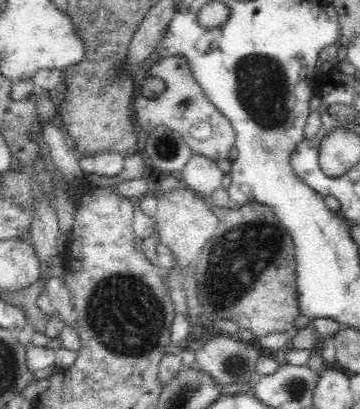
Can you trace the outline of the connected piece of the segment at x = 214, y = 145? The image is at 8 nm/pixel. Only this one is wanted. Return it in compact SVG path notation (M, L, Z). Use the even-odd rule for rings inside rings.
M182 55L159 59L148 70L148 75L163 80L166 88L155 99L149 99L143 94L135 98L133 114L141 129L151 135L159 126L168 127L169 131L182 136L193 155L203 155L216 162L227 159L231 147L236 143L235 131L231 122L207 100L193 78L188 61Z

